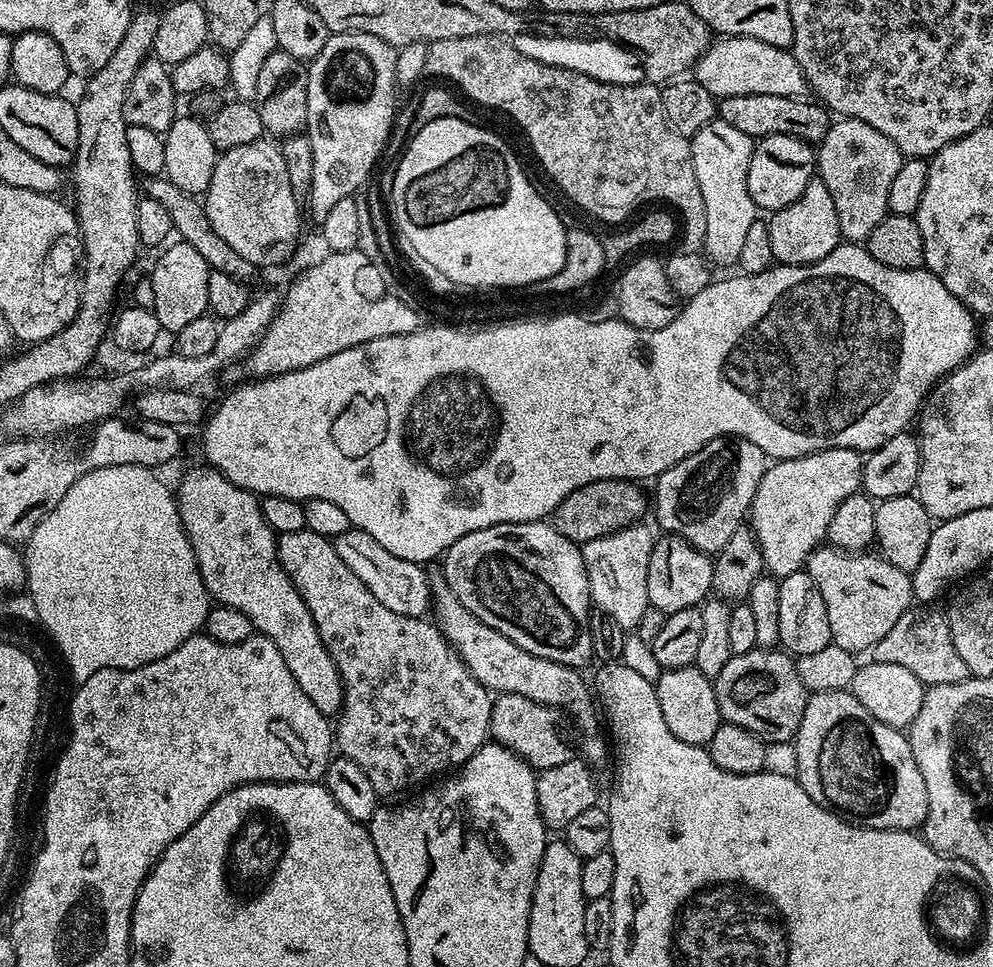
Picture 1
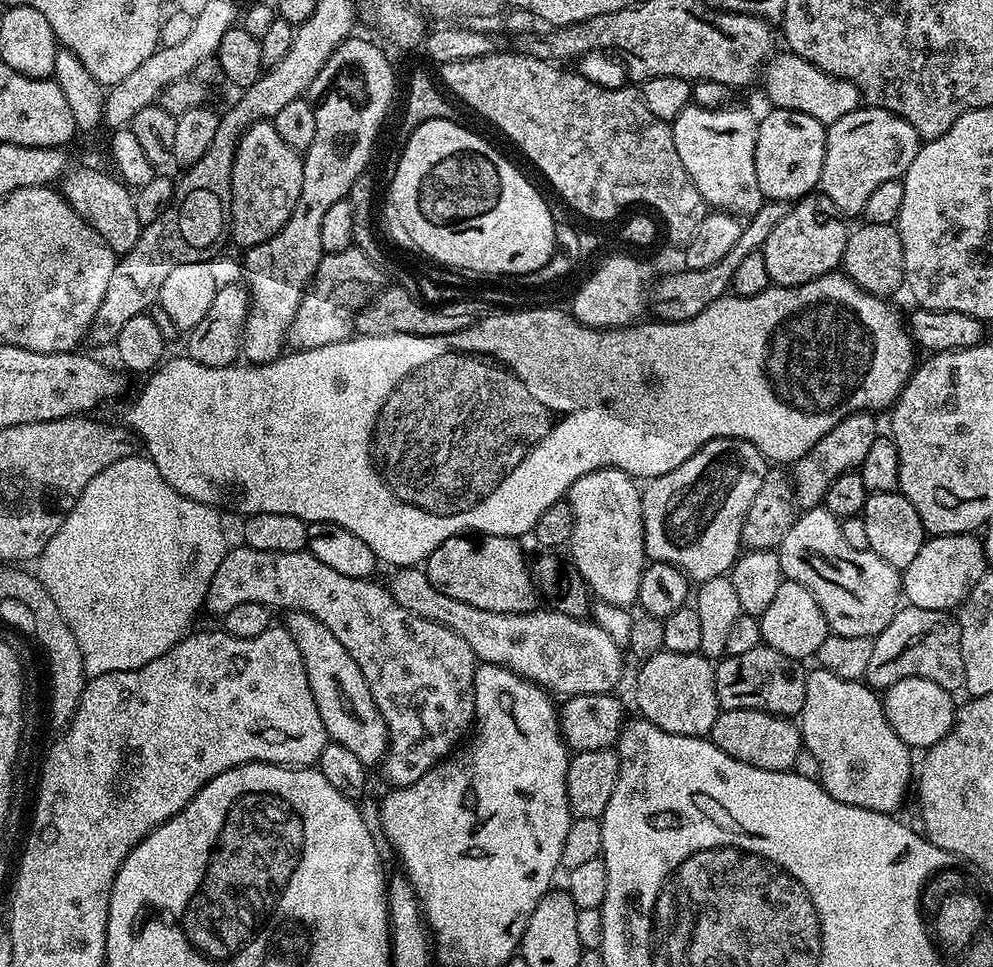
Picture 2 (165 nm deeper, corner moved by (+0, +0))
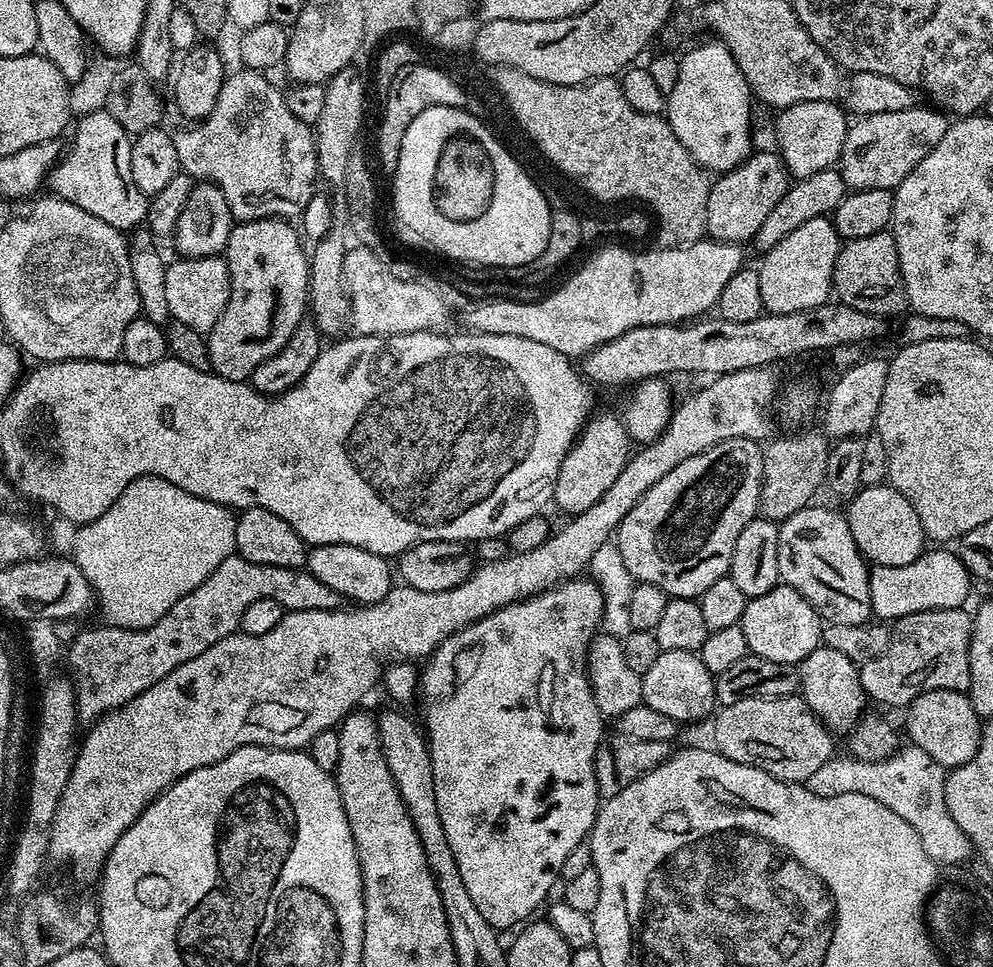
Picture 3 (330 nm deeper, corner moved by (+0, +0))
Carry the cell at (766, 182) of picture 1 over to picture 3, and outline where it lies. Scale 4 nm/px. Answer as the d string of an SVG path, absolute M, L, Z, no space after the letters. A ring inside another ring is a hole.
M831 100L802 102L783 109L777 116L780 116L776 120L778 156L793 177L818 174L831 169L839 161L850 127L849 117L839 103Z

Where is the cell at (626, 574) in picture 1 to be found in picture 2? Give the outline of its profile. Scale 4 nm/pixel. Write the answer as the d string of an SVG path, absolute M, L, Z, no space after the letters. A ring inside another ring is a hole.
M599 468L578 478L578 482L570 486L566 497L572 508L571 563L576 565L582 578L588 583L591 595L597 601L604 601L627 610L639 601L640 583L646 567L641 495L641 485L630 474L617 468Z

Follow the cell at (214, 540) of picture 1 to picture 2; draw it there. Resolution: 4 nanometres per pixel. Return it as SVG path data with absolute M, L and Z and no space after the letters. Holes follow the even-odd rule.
M289 611L286 627L288 633L294 638L298 650L302 654L302 662L306 666L306 678L310 682L310 690L314 694L314 702L318 706L318 714L322 714L322 726L326 726L326 734L333 744L347 746L351 752L358 757L358 762L365 766L379 765L384 757L388 755L388 727L374 702L374 694L370 694L370 686L366 686L366 678L362 678L362 670L354 658L350 658L350 650L318 622L305 612Z

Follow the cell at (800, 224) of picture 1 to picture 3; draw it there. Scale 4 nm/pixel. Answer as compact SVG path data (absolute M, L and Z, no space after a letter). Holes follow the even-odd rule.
M815 216L810 222L802 222L798 230L790 230L778 246L763 253L764 261L758 264L758 287L762 289L765 313L794 314L829 303L832 271L841 247L835 223L828 216Z

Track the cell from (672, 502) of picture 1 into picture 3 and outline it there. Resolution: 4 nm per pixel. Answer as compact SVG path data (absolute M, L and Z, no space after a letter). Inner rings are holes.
M750 480L734 498L732 506L724 516L716 522L702 524L704 520L690 520L690 526L670 524L670 528L662 530L662 522L670 512L674 494L662 492L662 488L650 486L646 494L642 494L640 501L626 514L618 532L618 550L622 560L629 570L633 581L641 584L653 584L662 589L669 598L677 600L696 600L714 582L718 582L728 575L728 568L732 565L734 542L738 542L738 534L746 530L751 520L757 519L760 507L760 483Z

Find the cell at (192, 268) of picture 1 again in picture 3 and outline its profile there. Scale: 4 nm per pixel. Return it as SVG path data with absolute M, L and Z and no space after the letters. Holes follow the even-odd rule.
M223 255L176 258L166 267L166 302L170 305L171 319L199 332L207 334L214 322L222 318L231 289L230 270Z

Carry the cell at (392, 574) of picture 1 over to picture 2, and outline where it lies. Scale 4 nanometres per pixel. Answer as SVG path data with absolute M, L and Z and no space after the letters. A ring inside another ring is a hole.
M419 567L397 568L391 574L392 596L406 606L406 610L438 622L466 638L480 664L501 664L557 697L612 692L624 672L622 648L591 619L570 618L555 610L514 614L478 610L478 606L458 602L458 598L439 592Z

